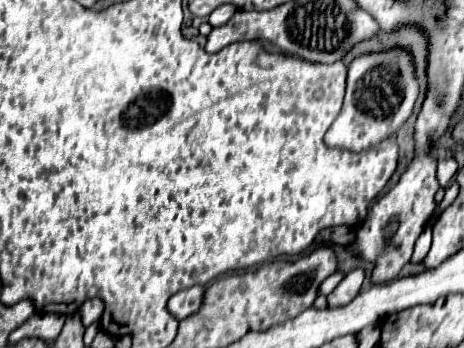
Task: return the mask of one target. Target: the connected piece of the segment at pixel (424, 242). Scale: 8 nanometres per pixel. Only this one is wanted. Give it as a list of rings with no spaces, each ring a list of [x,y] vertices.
[[[427,225],[427,231],[423,231],[423,235],[417,239],[415,243],[415,253],[413,253],[413,263],[421,263],[423,261],[423,255],[427,255],[431,247],[431,225]]]

